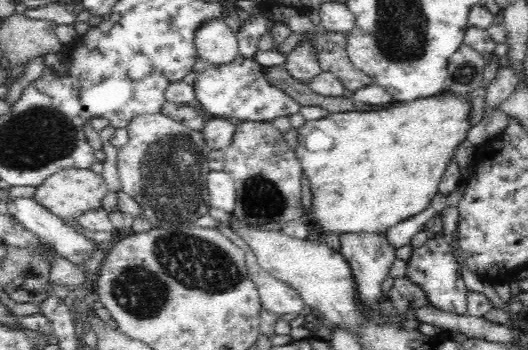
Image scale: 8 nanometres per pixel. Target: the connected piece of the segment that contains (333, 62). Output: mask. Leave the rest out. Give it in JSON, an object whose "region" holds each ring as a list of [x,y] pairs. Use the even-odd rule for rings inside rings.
{"region":[[[314,33],[309,41],[315,46],[322,70],[338,77],[344,89],[354,92],[373,83],[367,74],[351,63],[346,50],[346,33]]]}

